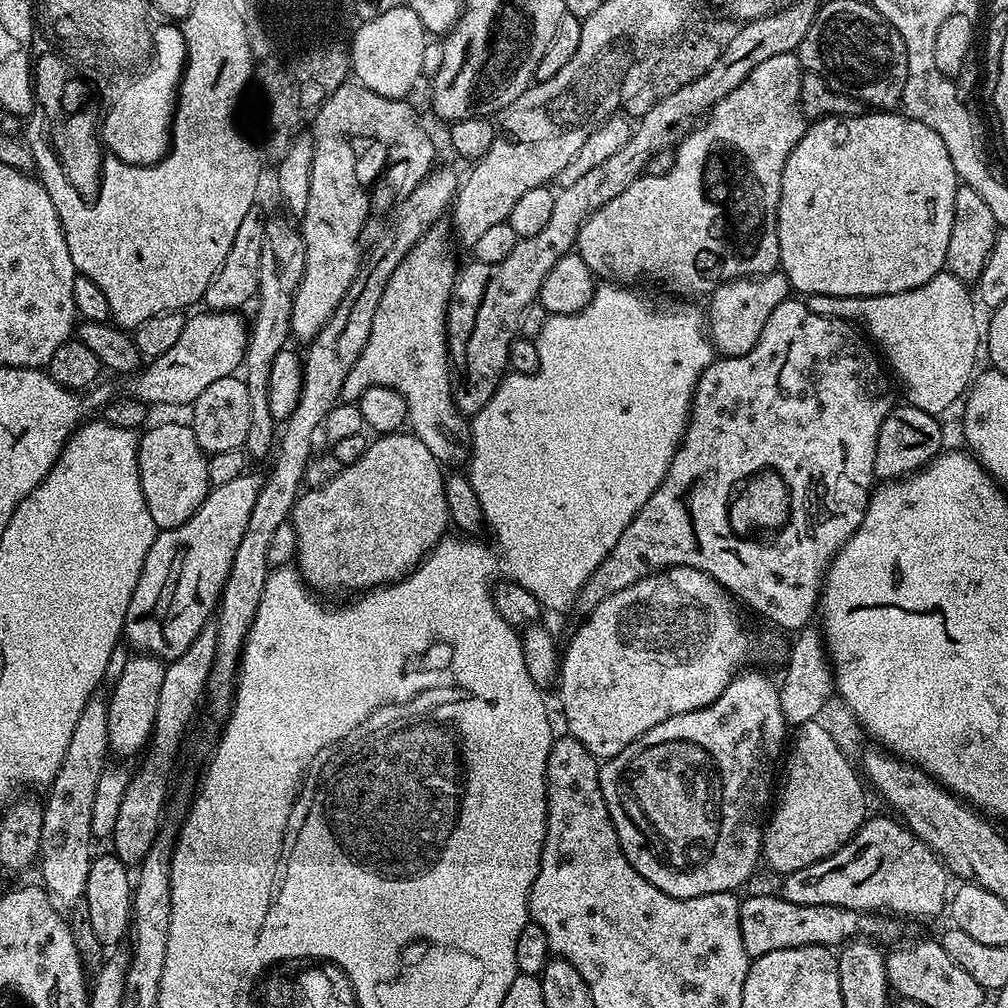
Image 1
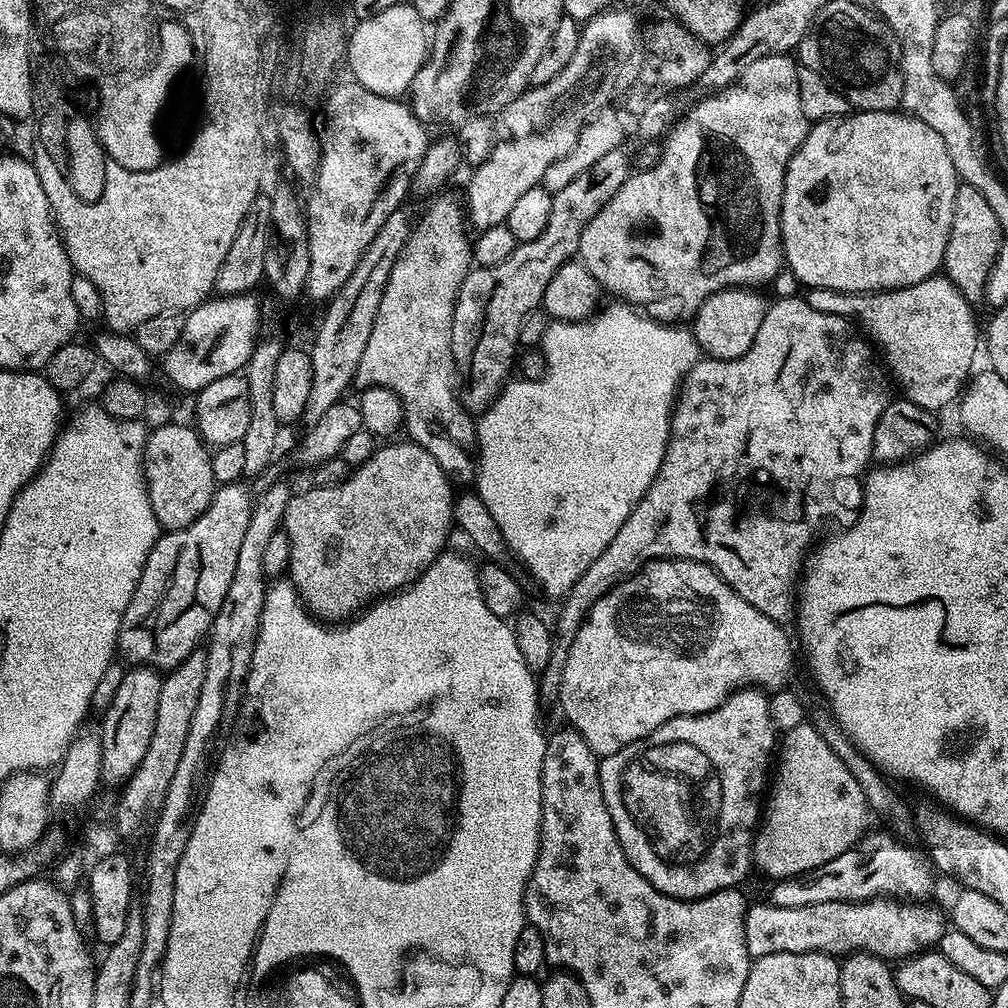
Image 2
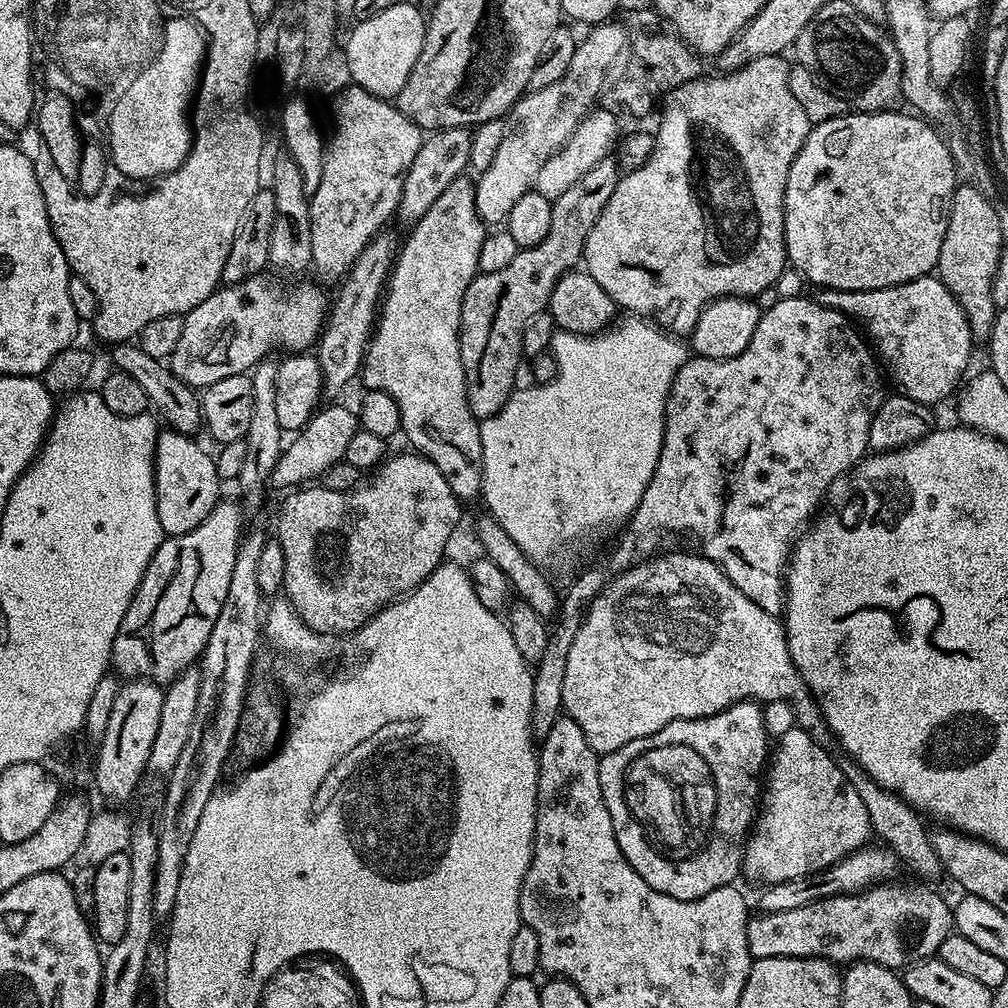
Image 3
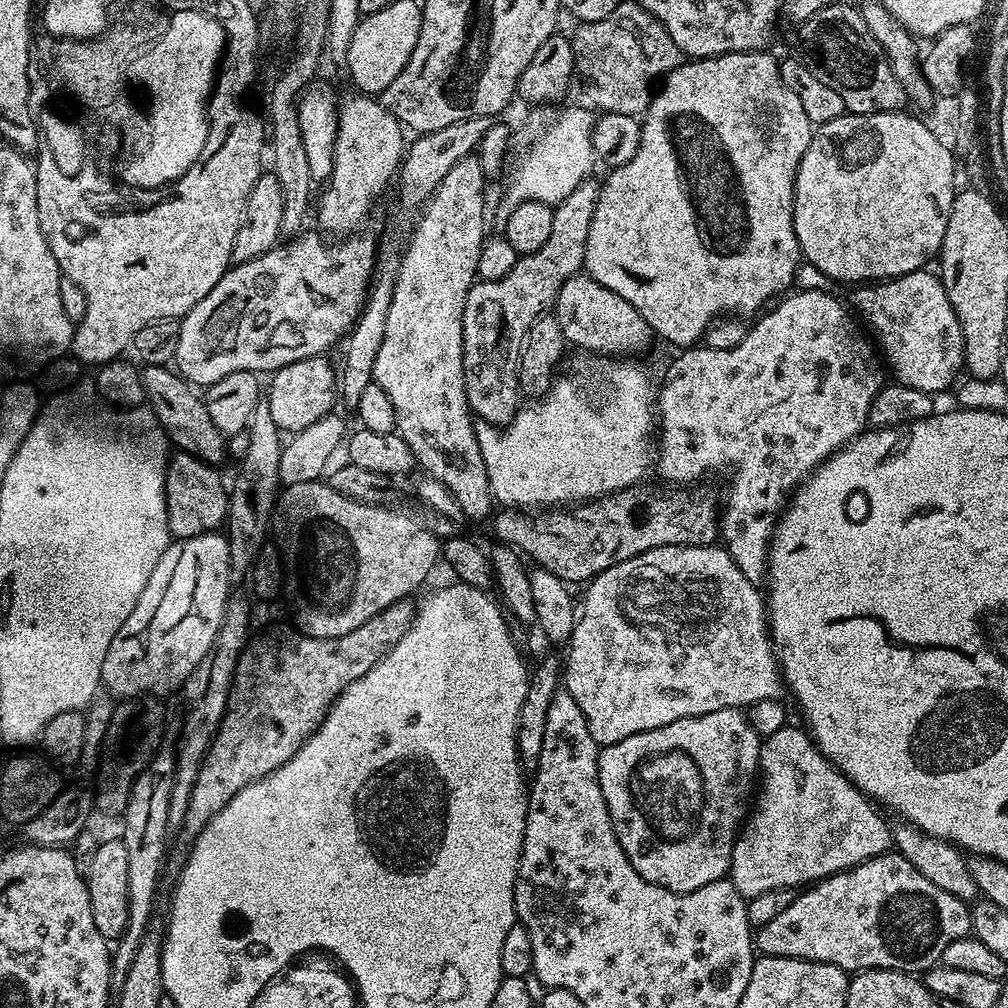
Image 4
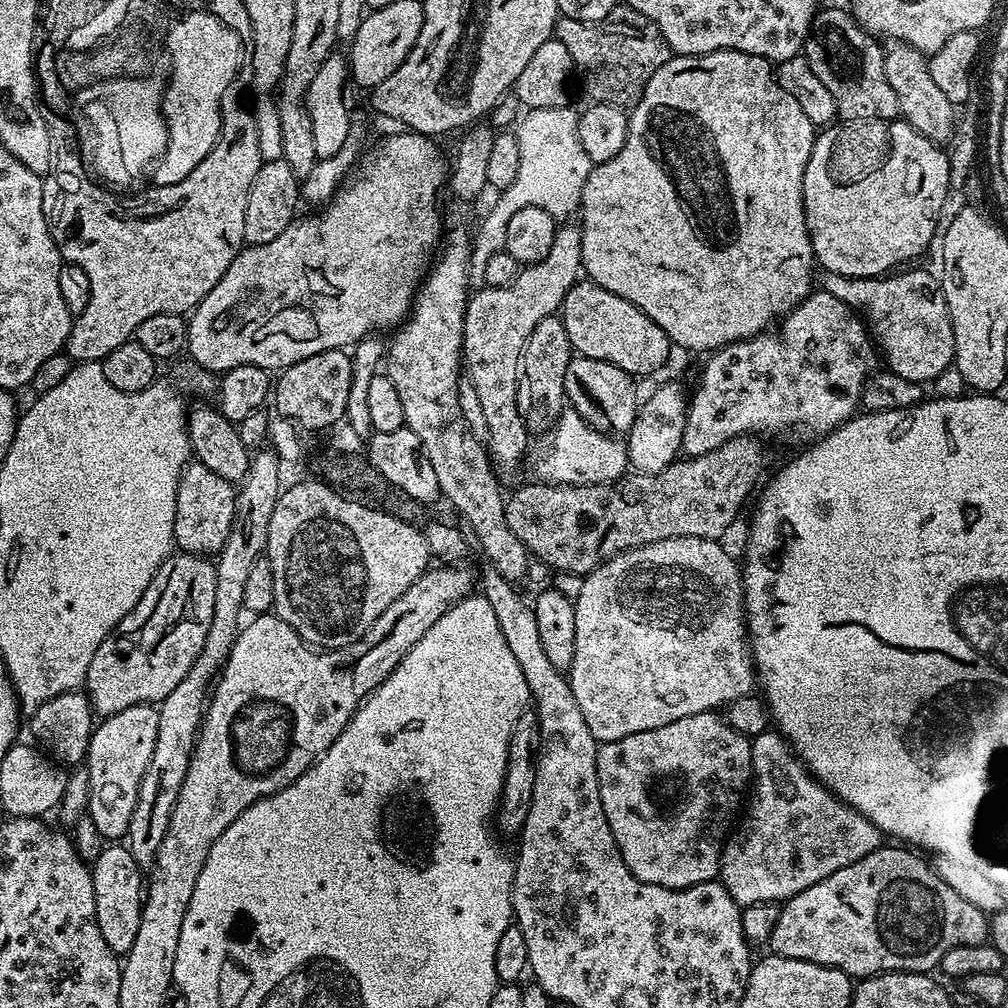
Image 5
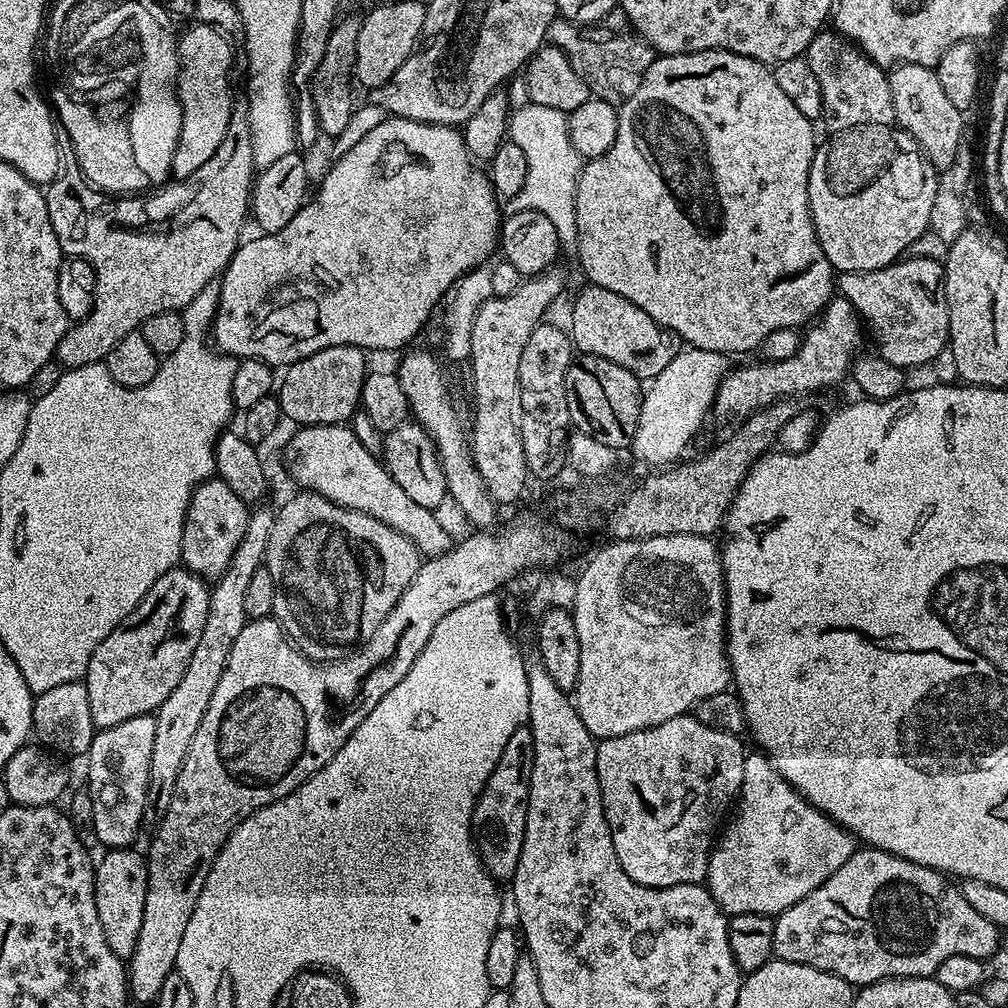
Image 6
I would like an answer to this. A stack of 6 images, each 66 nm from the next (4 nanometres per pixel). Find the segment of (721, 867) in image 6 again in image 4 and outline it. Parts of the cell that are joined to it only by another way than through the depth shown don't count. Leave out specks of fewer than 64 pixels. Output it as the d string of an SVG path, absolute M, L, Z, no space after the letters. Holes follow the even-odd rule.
M785 726L763 737L758 769L758 795L736 837L728 876L738 894L751 898L766 890L803 889L835 872L846 872L856 864L873 860L893 847L893 829L875 812L873 801L855 787L817 750L803 727Z

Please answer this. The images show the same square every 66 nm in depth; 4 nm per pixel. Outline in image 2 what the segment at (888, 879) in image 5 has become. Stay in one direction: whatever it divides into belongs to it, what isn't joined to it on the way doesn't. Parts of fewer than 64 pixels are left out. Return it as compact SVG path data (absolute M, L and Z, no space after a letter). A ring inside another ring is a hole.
M877 898L869 902L818 902L814 906L790 906L778 908L771 902L756 904L744 913L746 926L746 950L755 958L766 954L786 954L787 952L827 952L837 958L853 952L869 952L879 956L885 962L899 962L911 958L917 952L931 949L939 941L942 925L940 916L928 906L908 905L891 902L886 898Z

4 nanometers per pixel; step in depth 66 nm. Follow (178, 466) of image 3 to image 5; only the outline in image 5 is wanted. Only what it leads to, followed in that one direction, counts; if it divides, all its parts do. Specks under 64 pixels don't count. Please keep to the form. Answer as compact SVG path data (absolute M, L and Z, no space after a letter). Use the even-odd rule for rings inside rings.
M189 462L178 482L174 510L175 547L182 552L197 554L218 554L222 551L235 522L236 495L233 481L218 478L214 470L206 470L206 466L198 462Z

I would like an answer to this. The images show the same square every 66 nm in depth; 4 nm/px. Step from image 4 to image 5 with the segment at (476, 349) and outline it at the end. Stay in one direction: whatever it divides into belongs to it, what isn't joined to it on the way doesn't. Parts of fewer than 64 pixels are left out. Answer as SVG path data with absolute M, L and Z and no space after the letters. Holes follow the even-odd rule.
M564 222L557 227L554 246L550 246L542 262L521 267L520 276L513 284L497 288L484 286L468 297L462 368L467 383L468 380L472 383L472 392L488 431L488 455L501 473L512 472L519 466L530 437L530 429L518 410L518 374L524 343L530 338L530 330L534 330L542 318L561 311L566 294L581 279L583 267L580 225Z

